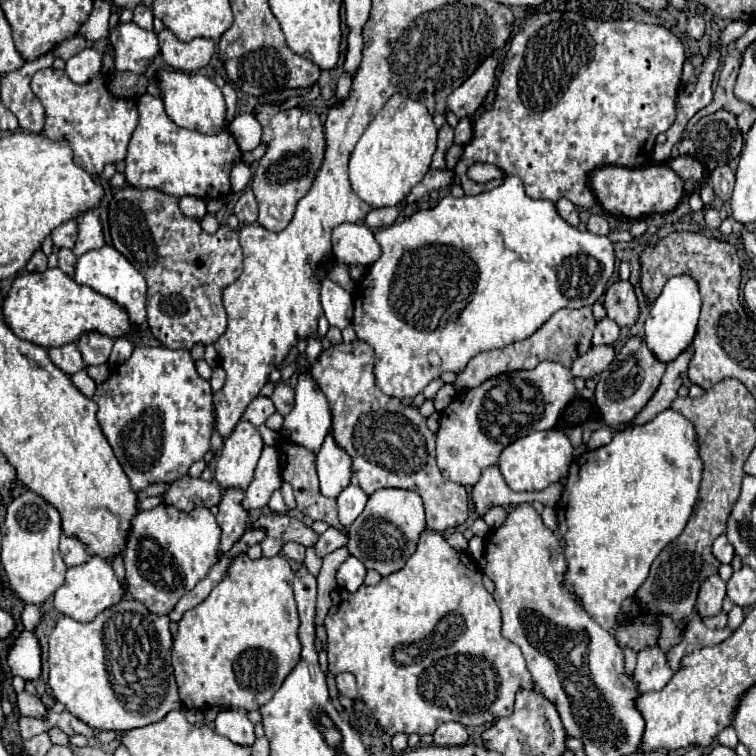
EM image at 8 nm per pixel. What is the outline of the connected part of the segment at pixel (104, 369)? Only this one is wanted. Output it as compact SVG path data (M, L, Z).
M101 364L101 366L87 366L87 374L95 380L95 384L103 384L107 378L109 378L109 366L107 364Z

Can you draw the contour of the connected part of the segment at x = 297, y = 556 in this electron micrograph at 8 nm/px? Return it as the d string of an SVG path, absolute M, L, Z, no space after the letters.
M287 542L283 546L283 554L289 558L289 560L295 560L295 562L303 562L305 560L305 546L301 544L295 544L295 542Z

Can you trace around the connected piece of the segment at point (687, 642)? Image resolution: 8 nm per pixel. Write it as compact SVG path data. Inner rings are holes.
M693 614L693 616L687 620L687 628L685 628L685 632L683 632L681 642L667 652L667 658L669 658L671 668L675 668L675 670L677 670L677 668L683 668L681 660L683 660L687 654L691 654L691 652L695 652L695 650L701 650L701 648L705 648L705 646L717 646L717 644L721 644L723 640L727 640L731 634L733 634L733 630L731 630L729 626L727 626L727 628L719 628L719 630L709 630L709 628L705 628L705 624L701 622L701 618L699 618L697 614Z

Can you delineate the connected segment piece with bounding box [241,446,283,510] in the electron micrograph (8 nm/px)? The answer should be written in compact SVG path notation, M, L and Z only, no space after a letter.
M265 446L263 454L259 458L259 464L255 468L255 478L251 486L245 490L243 508L255 510L267 506L271 492L281 488L281 464L279 464L279 450L275 446Z

